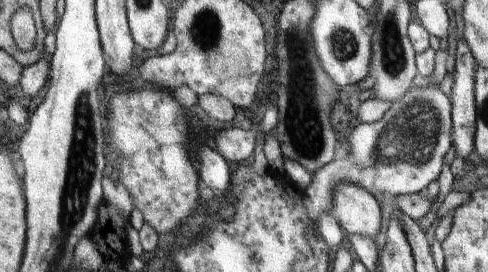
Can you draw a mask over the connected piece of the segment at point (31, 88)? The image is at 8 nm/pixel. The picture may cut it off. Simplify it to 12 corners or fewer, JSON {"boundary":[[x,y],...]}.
{"boundary":[[55,26],[43,38],[45,56],[19,74],[19,88],[33,98],[49,82]]}

